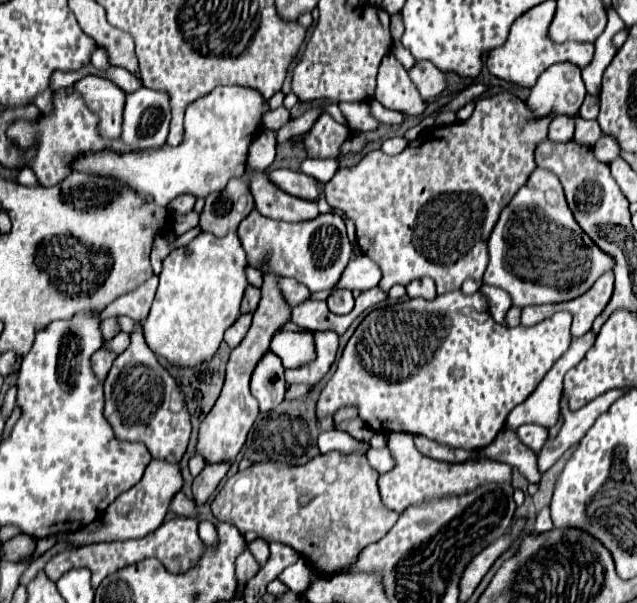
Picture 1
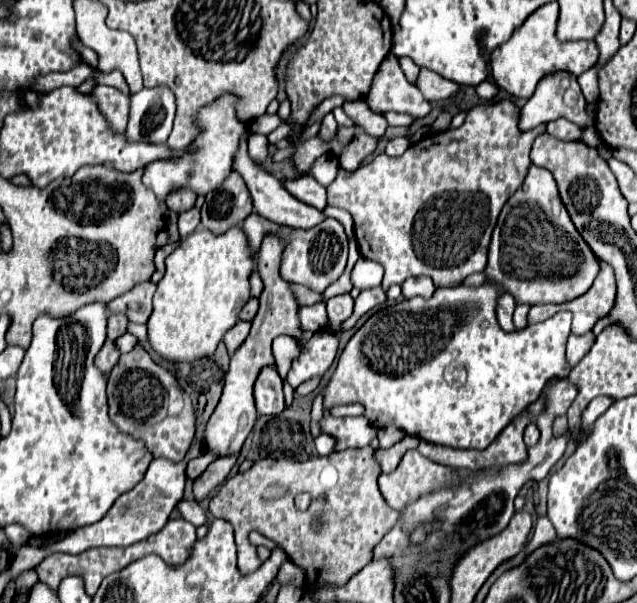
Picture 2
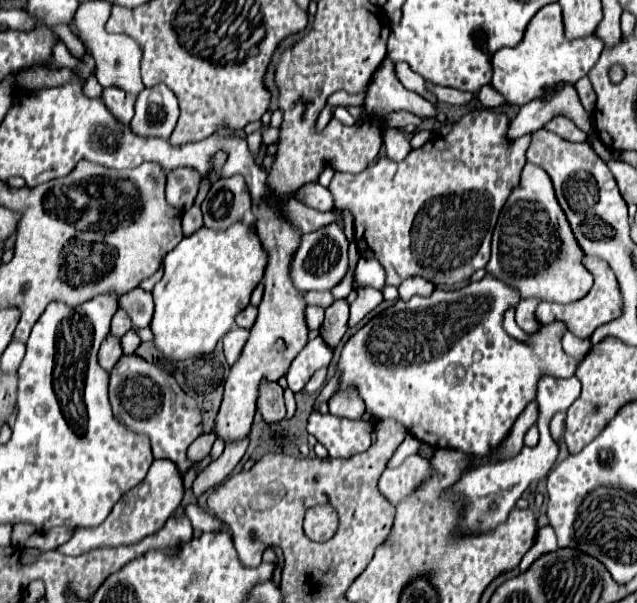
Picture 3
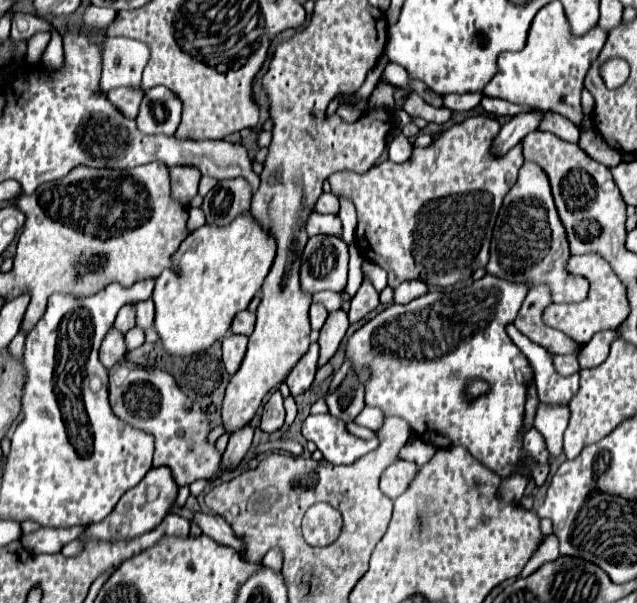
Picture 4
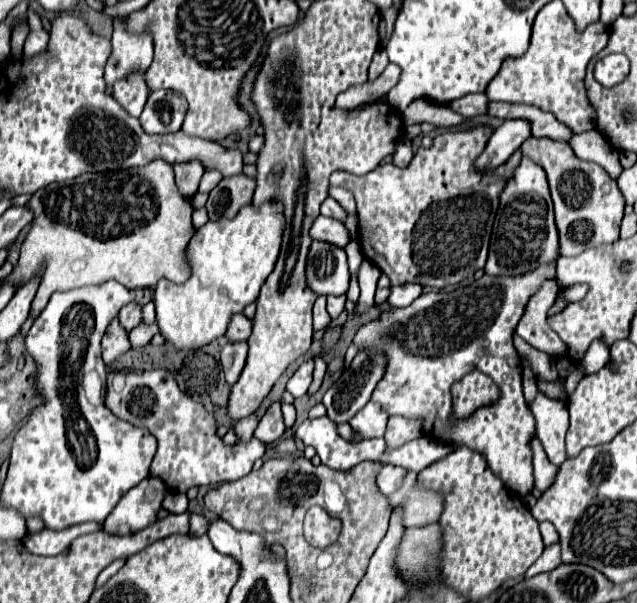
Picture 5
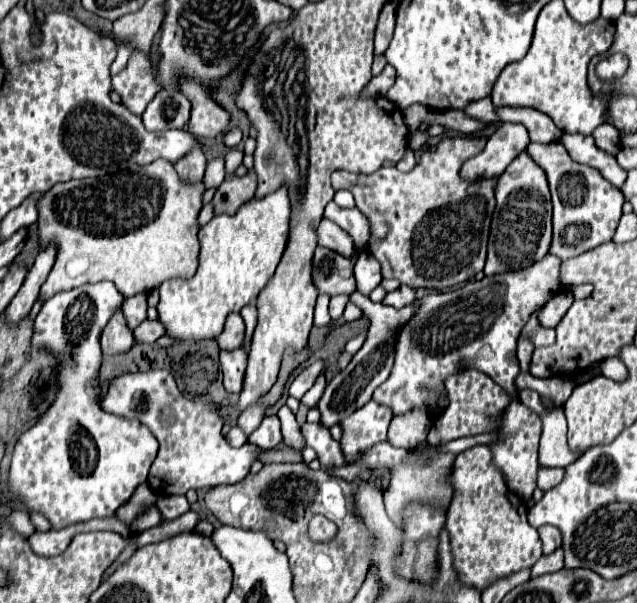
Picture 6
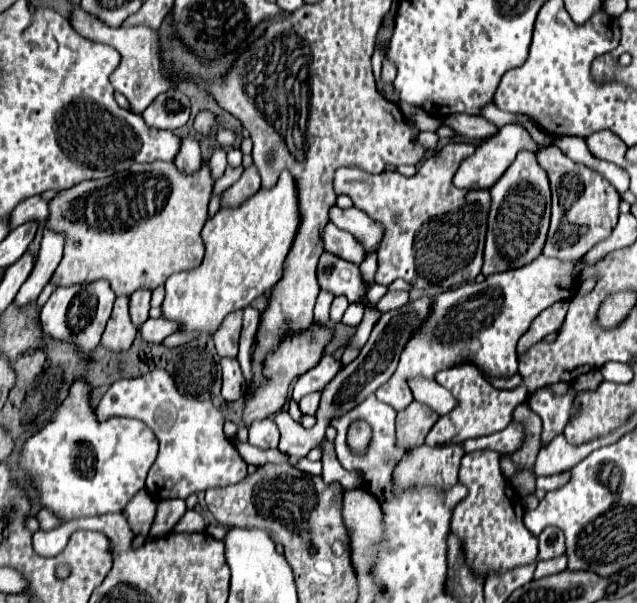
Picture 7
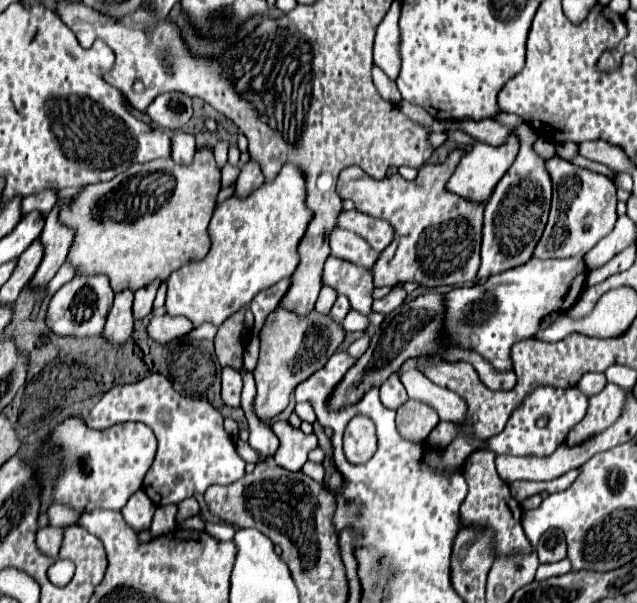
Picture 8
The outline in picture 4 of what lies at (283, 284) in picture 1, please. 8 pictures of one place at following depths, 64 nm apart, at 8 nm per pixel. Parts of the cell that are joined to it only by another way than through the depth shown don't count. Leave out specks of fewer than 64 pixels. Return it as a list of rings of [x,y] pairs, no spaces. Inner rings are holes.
[[[316,292],[314,300],[320,300],[326,306],[328,312],[334,312],[334,310],[342,308],[342,296],[336,294],[336,292]]]

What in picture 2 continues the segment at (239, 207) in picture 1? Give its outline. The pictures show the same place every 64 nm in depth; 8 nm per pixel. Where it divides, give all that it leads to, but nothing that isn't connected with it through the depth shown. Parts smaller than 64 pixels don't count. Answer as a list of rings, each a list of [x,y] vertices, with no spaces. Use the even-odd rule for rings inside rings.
[[[232,172],[216,190],[206,194],[202,206],[202,226],[214,234],[224,234],[252,214],[252,198],[240,174]]]

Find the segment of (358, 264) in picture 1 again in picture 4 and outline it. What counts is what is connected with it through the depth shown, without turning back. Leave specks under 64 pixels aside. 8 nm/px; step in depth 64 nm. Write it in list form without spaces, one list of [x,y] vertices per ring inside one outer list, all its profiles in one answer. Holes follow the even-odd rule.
[[[366,260],[364,266],[362,266],[362,272],[364,272],[364,276],[368,276],[368,278],[372,280],[374,288],[376,288],[378,292],[386,288],[386,272],[384,272],[380,266],[376,266],[376,264],[372,264],[372,262]]]

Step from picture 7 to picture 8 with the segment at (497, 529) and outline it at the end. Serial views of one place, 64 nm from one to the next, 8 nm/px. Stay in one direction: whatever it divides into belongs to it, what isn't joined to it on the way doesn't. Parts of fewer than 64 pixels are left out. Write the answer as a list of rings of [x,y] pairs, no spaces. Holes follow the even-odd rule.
[[[478,450],[464,462],[464,478],[468,482],[468,496],[460,506],[460,516],[464,526],[492,526],[496,530],[496,552],[498,556],[510,556],[520,552],[532,552],[532,546],[528,544],[528,538],[522,530],[522,508],[514,502],[510,496],[510,490],[506,482],[500,480],[496,466],[494,466],[496,454],[490,450]]]

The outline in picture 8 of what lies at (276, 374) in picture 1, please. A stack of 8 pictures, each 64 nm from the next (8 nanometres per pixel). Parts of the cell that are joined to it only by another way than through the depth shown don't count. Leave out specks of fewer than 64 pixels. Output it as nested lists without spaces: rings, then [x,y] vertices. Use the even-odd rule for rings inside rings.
[[[246,412],[248,424],[250,424],[250,440],[248,444],[260,454],[260,460],[270,460],[278,448],[278,440],[272,436],[270,428],[264,428],[260,424],[260,418],[254,412]],[[264,430],[264,432],[262,432]]]

